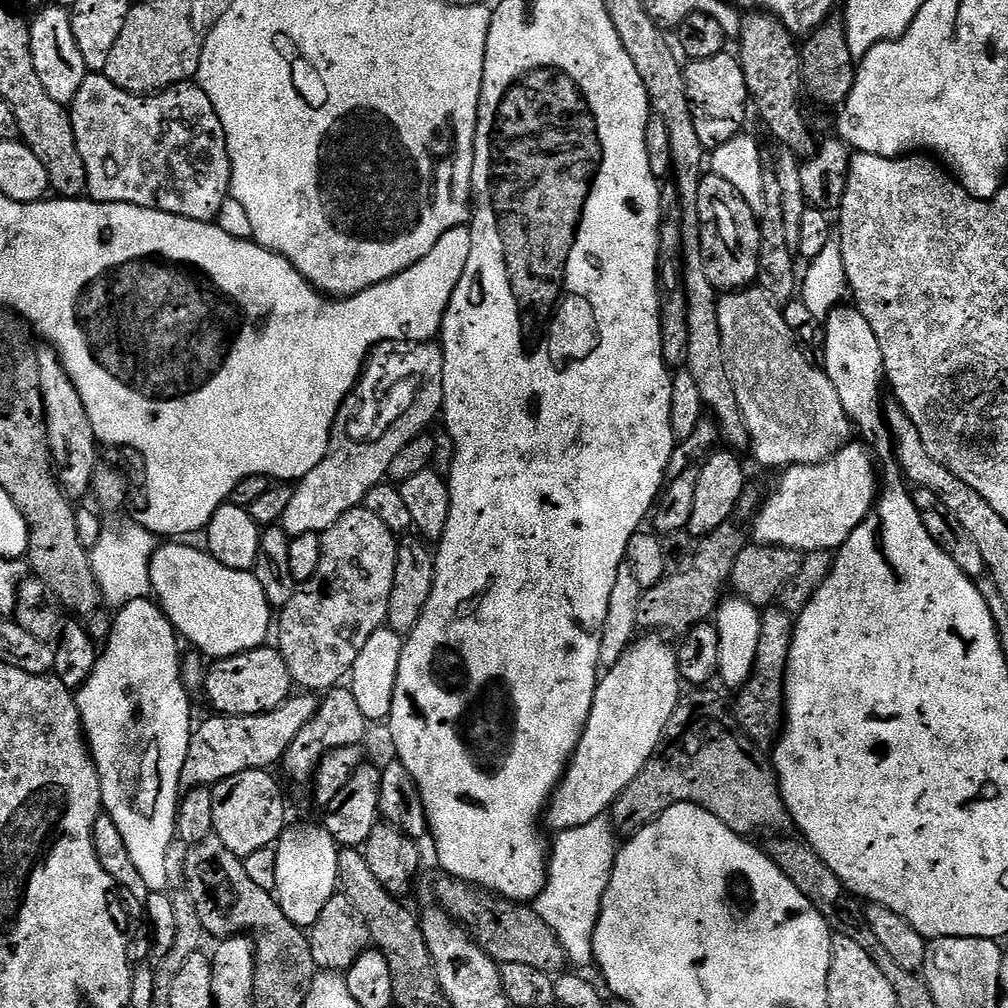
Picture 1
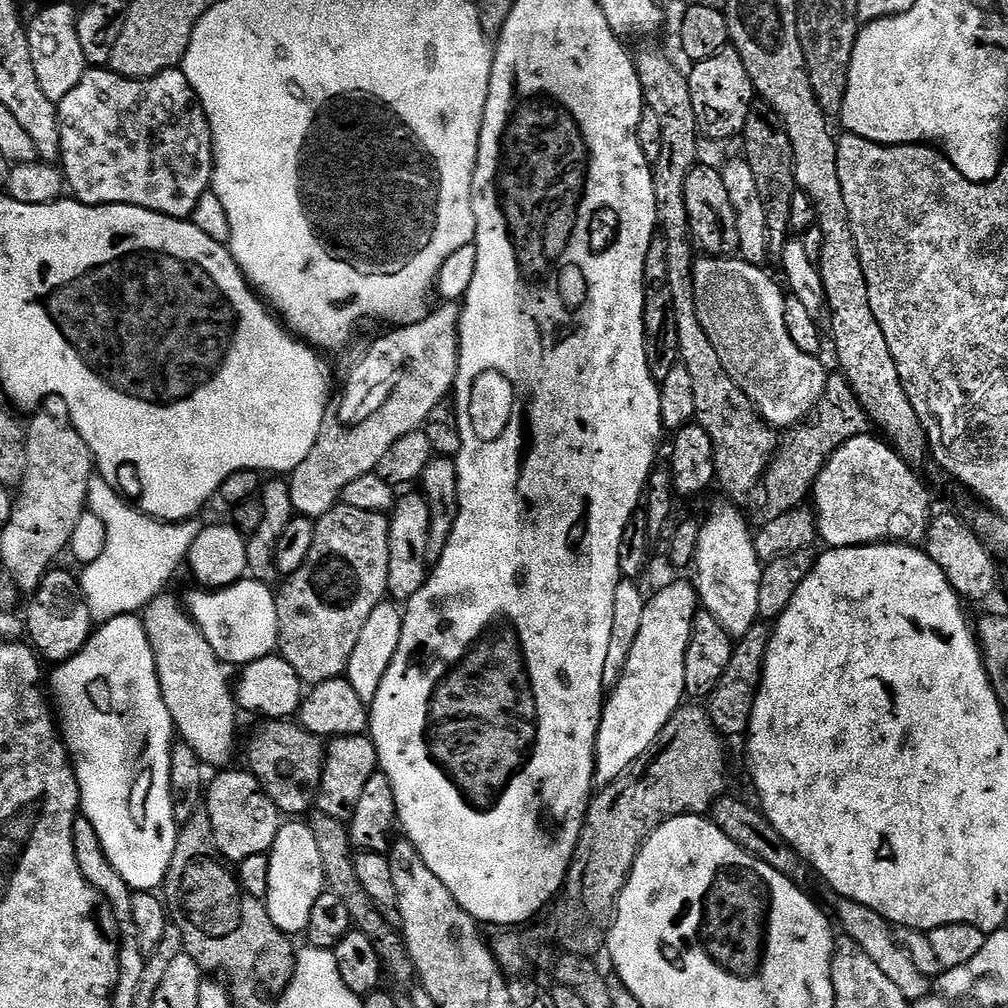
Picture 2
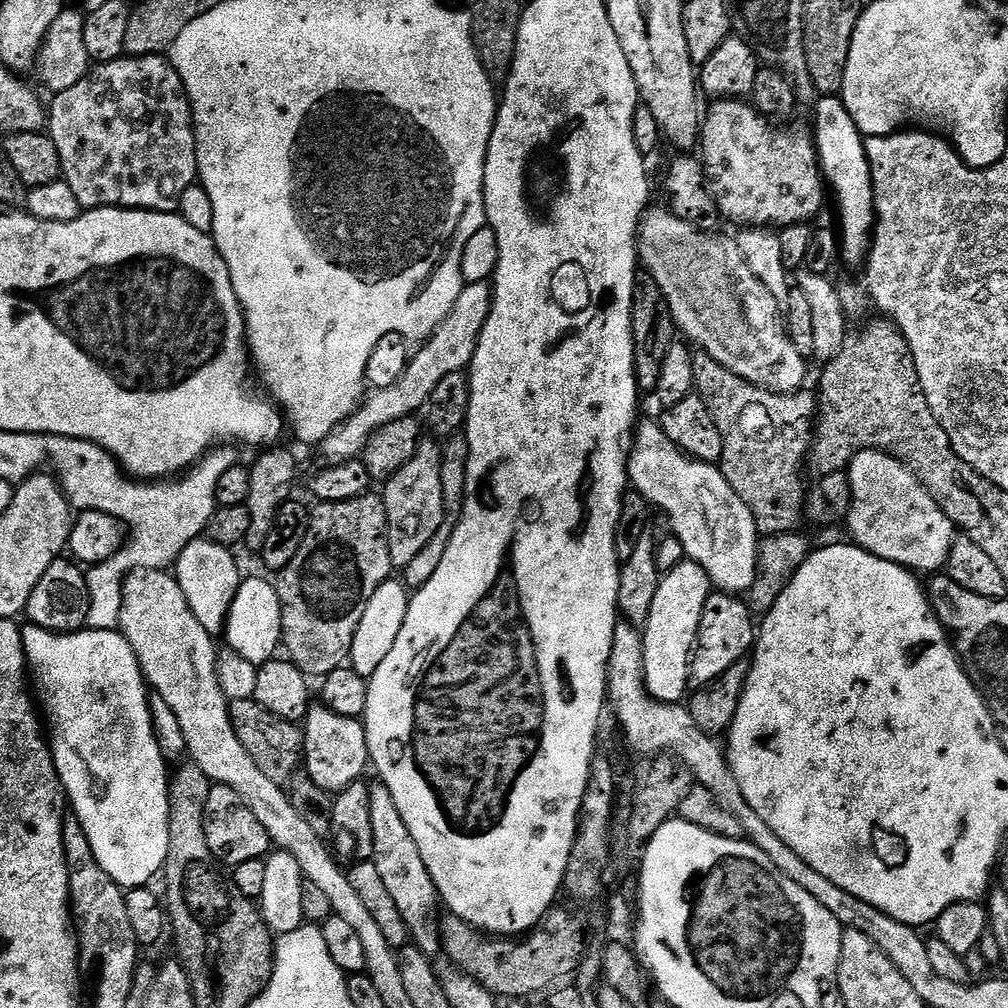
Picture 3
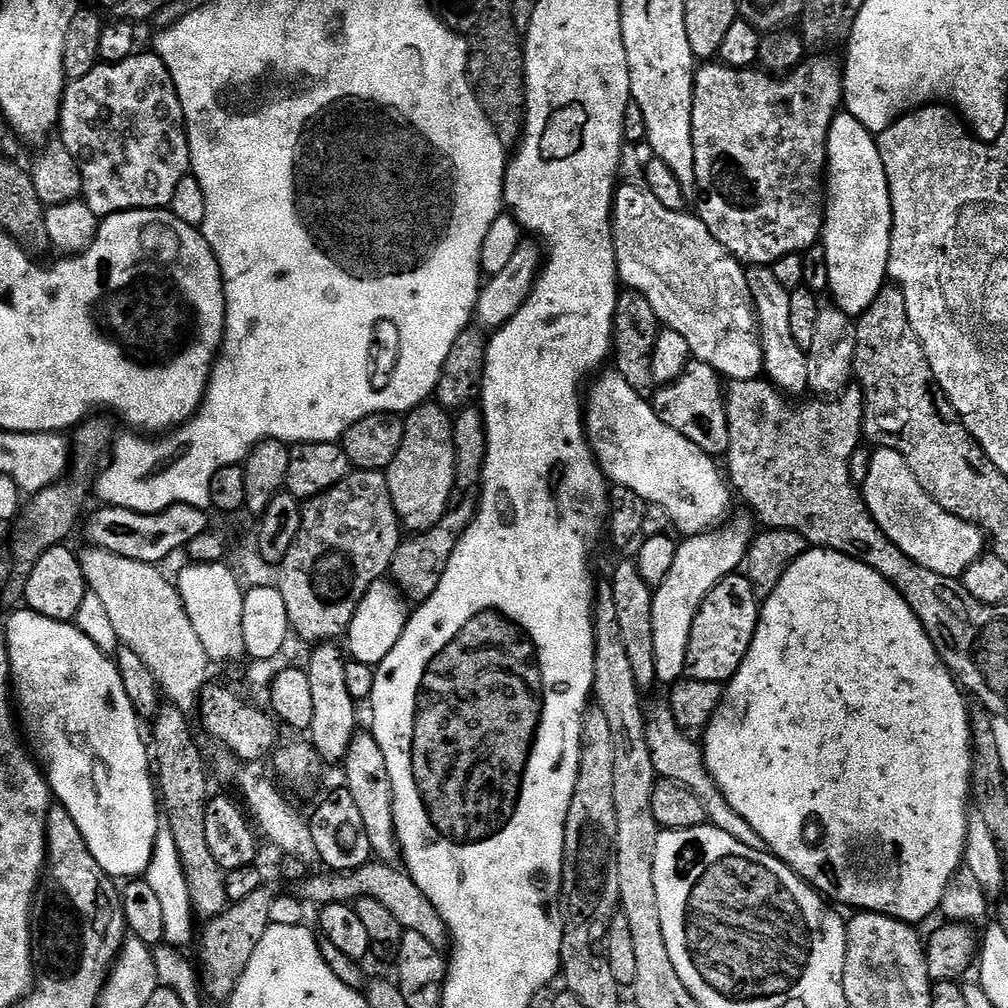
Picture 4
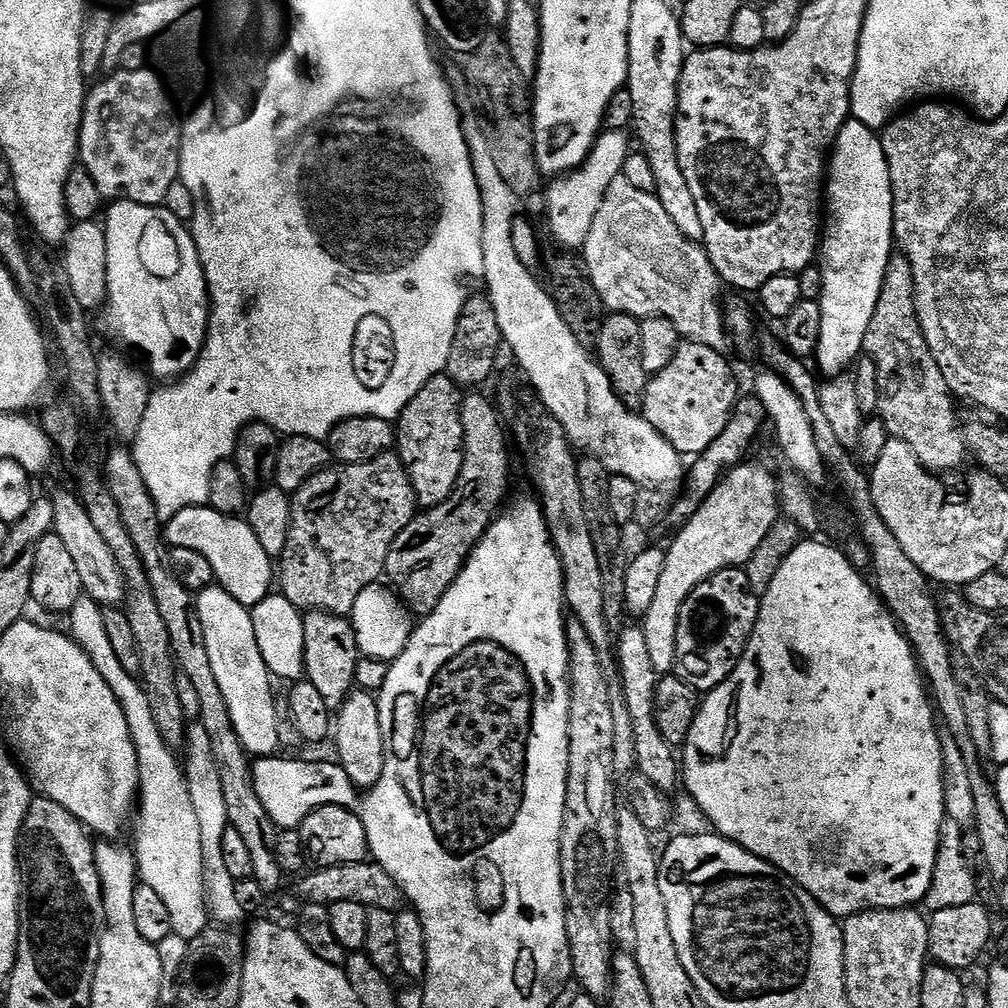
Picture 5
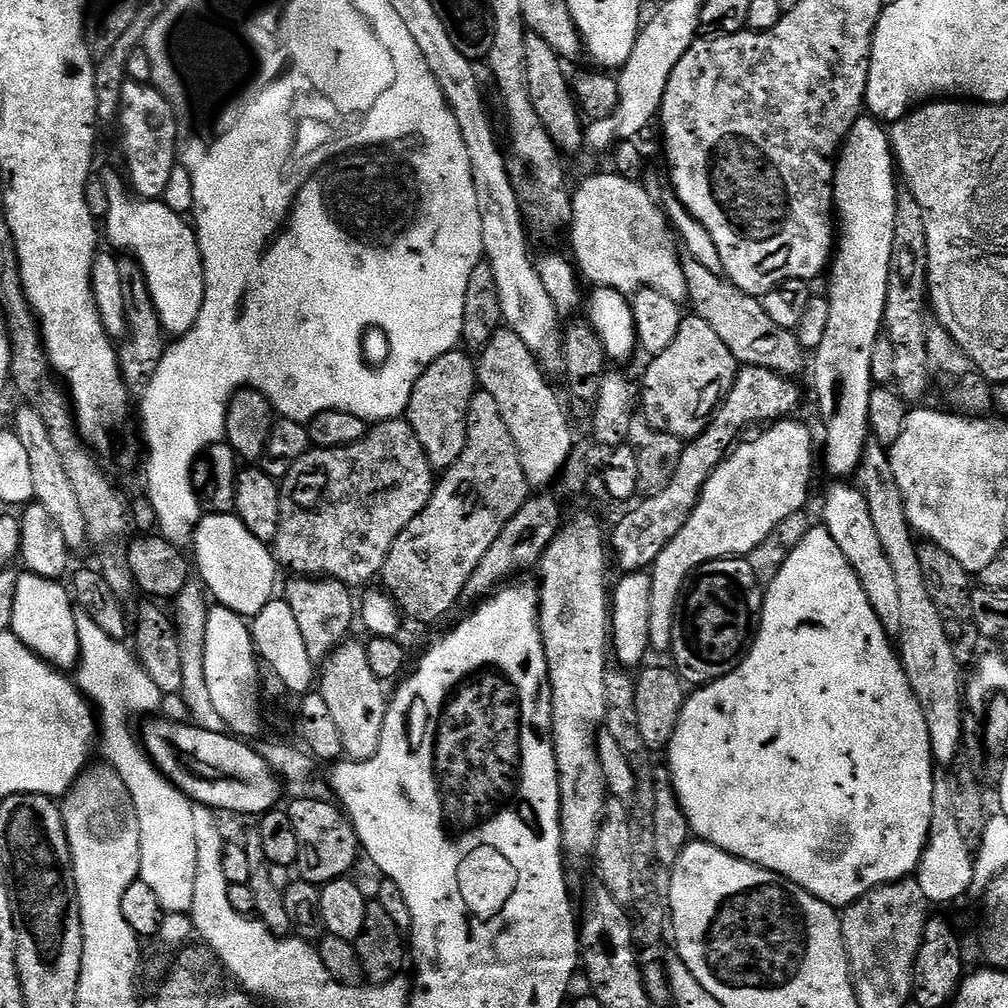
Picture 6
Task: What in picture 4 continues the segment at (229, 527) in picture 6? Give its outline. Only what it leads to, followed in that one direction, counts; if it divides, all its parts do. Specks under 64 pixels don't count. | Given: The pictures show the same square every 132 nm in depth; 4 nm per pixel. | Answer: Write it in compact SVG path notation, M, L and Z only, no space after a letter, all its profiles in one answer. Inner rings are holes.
M175 504L174 507L154 515L142 515L140 512L112 505L100 508L87 517L88 522L85 521L86 542L93 548L106 549L108 553L143 564L161 565L168 556L187 547L190 541L202 535L209 527L205 516L207 513L203 509L185 504Z

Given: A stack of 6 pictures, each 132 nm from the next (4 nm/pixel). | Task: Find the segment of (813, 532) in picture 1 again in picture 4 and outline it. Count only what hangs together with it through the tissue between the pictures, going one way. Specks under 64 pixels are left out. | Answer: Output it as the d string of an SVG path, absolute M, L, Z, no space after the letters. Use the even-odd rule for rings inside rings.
M876 448L871 453L869 473L862 485L862 495L870 514L874 518L874 522L884 531L886 538L890 538L890 542L894 542L894 546L898 546L898 550L902 550L904 556L914 558L914 562L926 566L926 570L934 570L934 574L963 577L964 571L977 558L985 555L986 537L984 533L975 524L966 522L957 516L952 516L949 512L944 512L942 506L938 506L938 502L931 500L920 489L918 478L914 478L914 474L908 468L908 463L904 461L904 456L894 450Z

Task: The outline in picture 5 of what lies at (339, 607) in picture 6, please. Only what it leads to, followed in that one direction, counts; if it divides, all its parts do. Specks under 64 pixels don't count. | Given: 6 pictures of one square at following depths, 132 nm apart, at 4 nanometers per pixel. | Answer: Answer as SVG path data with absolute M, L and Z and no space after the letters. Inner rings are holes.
M309 611L304 616L304 676L326 698L326 706L330 710L339 709L348 693L353 691L356 683L356 661L361 659L360 647L352 629L351 619L335 616L333 612Z

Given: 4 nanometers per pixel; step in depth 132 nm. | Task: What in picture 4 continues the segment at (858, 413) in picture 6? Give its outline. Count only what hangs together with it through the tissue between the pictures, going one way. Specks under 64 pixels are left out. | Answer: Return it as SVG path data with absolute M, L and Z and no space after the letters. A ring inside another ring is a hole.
M847 110L837 112L830 122L828 135L828 166L826 169L826 203L824 206L823 271L829 278L827 291L832 294L835 307L845 315L859 318L872 305L874 298L886 286L888 259L890 258L890 234L892 233L892 203L890 186L886 182L886 166L882 166L882 154L876 145L877 137L854 118Z

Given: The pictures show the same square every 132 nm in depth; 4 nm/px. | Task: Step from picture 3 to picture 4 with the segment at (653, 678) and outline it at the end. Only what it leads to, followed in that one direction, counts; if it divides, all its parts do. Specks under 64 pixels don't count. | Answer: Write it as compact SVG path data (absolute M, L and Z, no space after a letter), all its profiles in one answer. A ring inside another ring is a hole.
M747 515L744 516L738 517L733 524L728 522L713 531L687 537L683 541L685 544L681 543L676 549L674 567L670 574L666 574L666 582L654 589L654 662L656 679L661 685L671 686L685 675L690 626L694 626L696 612L702 606L706 594L710 594L710 590L714 590L722 578L733 575L739 569L736 568L739 564L741 567L745 563L754 529L753 521Z

